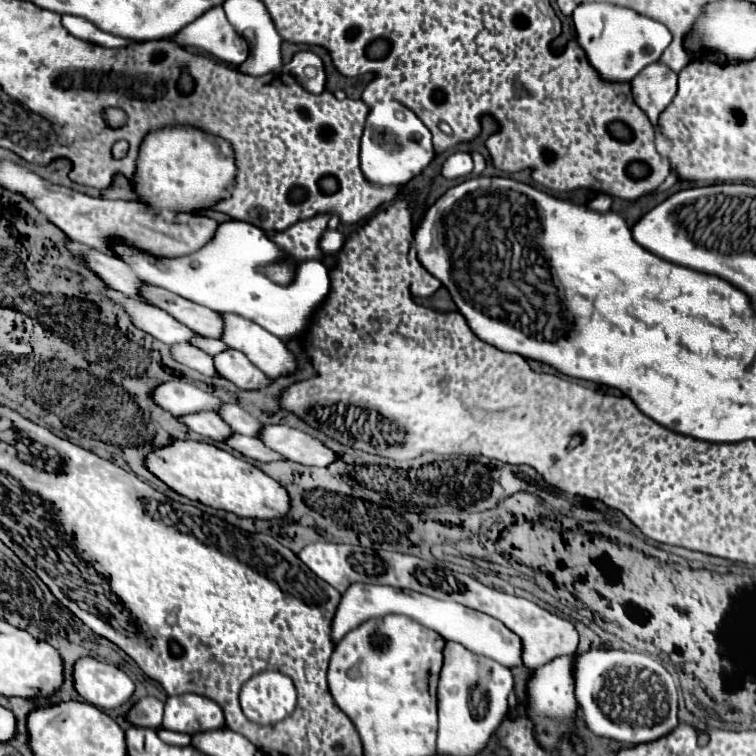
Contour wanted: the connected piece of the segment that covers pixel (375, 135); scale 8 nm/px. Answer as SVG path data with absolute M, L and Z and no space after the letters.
M380 101L370 109L360 149L360 167L368 181L378 185L406 185L434 155L430 131L408 107L398 101Z

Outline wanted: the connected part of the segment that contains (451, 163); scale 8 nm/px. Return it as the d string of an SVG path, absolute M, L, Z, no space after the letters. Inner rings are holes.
M452 153L444 165L442 165L442 175L446 179L456 179L456 177L462 177L462 175L468 175L472 171L472 157L468 153Z

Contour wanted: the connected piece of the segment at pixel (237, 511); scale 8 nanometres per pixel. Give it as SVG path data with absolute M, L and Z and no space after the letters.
M174 441L168 447L154 451L146 459L146 467L176 493L192 501L200 501L202 505L230 511L238 517L268 521L282 519L290 511L290 497L280 483L276 483L258 467L210 443Z

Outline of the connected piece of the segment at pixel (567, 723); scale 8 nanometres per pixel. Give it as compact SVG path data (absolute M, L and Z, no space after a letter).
M558 657L544 665L542 669L536 669L534 675L528 681L527 715L534 723L536 739L543 747L553 748L563 736L569 735L572 729L572 719L576 711L574 701L574 681L570 681L570 665L572 657Z

